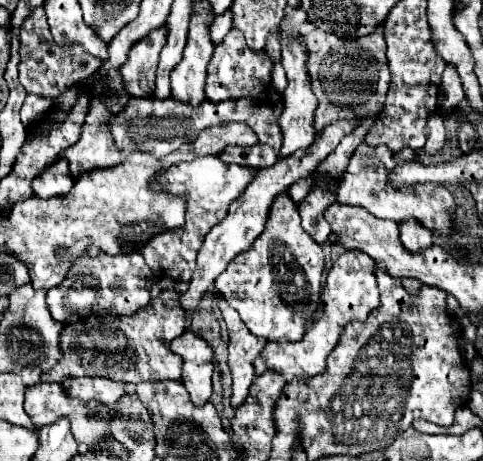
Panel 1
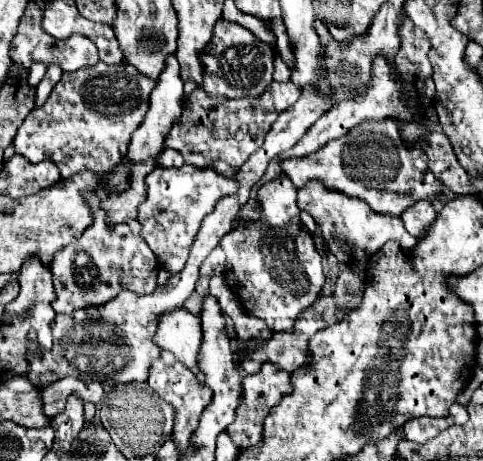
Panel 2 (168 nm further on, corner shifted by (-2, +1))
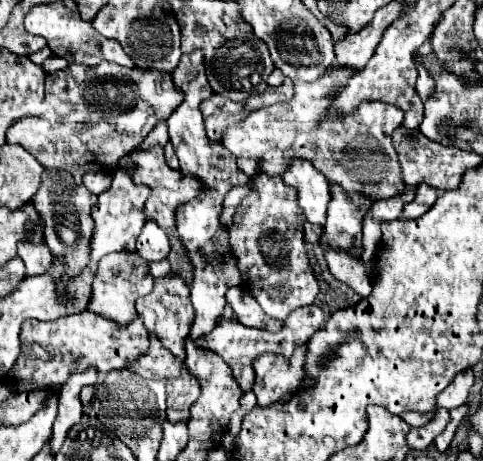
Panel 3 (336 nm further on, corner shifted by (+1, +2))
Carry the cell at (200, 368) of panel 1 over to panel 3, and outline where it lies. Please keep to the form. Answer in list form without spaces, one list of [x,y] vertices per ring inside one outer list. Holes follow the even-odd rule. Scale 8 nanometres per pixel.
[[[170,272],[164,278],[156,278],[154,290],[148,296],[136,300],[136,310],[138,310],[138,316],[144,320],[144,326],[148,328],[148,332],[154,332],[164,348],[168,348],[176,358],[184,360],[186,358],[184,342],[190,334],[190,324],[194,320],[194,310],[190,304],[190,294],[184,278],[176,272]]]

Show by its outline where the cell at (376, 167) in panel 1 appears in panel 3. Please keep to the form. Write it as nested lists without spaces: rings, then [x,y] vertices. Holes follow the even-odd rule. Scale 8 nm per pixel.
[[[342,66],[316,82],[294,80],[294,96],[290,102],[272,104],[250,112],[242,122],[232,124],[222,134],[222,144],[238,158],[238,168],[246,176],[256,172],[282,174],[292,158],[304,158],[314,164],[330,182],[346,190],[358,190],[380,200],[404,190],[398,156],[392,148],[392,132],[402,126],[404,112],[394,104],[362,102],[348,116],[328,112],[332,98],[348,84],[356,70]],[[316,116],[324,116],[316,126]]]

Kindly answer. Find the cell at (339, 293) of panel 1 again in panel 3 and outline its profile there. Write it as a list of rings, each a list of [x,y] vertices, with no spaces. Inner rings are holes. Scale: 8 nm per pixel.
[[[302,306],[298,310],[292,312],[292,316],[284,322],[284,328],[280,332],[266,332],[266,330],[256,330],[256,328],[248,328],[244,324],[240,324],[236,318],[224,318],[220,316],[216,320],[216,328],[200,338],[196,338],[196,346],[202,350],[210,350],[214,354],[218,354],[230,368],[232,368],[232,376],[238,382],[242,392],[252,390],[252,362],[266,352],[272,354],[282,354],[282,356],[292,356],[294,348],[300,344],[306,344],[310,340],[310,336],[320,330],[326,322],[324,312],[318,306]]]

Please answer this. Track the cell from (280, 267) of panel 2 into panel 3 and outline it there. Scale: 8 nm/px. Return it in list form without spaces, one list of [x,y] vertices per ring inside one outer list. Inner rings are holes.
[[[256,174],[250,178],[250,196],[246,196],[232,220],[230,246],[238,260],[244,286],[250,288],[262,310],[278,320],[314,302],[318,294],[318,280],[308,264],[304,246],[306,216],[298,206],[298,194],[286,186],[280,176]]]

